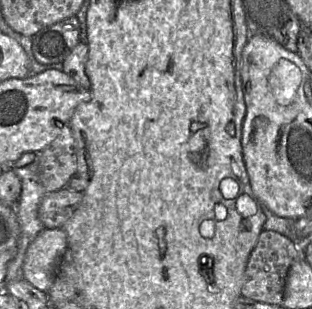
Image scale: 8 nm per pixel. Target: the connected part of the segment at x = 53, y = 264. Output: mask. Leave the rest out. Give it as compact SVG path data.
M63 228L43 229L28 246L23 277L34 287L47 293L58 265L67 252L67 235Z

